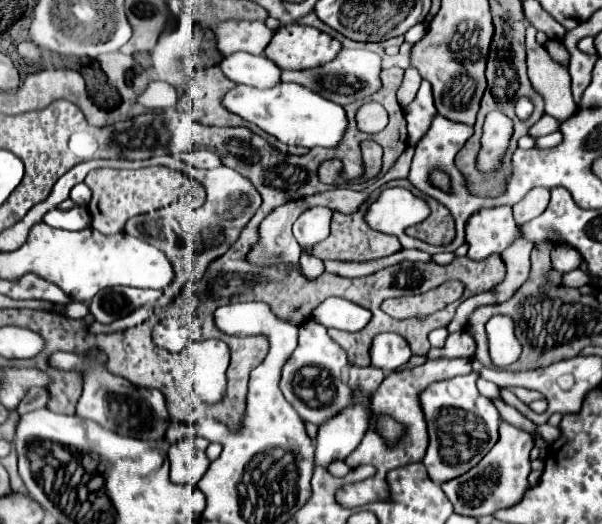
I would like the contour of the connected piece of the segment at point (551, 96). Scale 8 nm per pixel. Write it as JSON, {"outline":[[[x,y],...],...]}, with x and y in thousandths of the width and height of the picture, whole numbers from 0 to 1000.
{"outline":[[[875,52],[875,128],[879,151],[889,174],[905,185],[905,216],[939,231],[945,227],[958,200],[949,181],[949,147],[945,135],[925,124],[909,94],[889,78],[889,52]]]}

